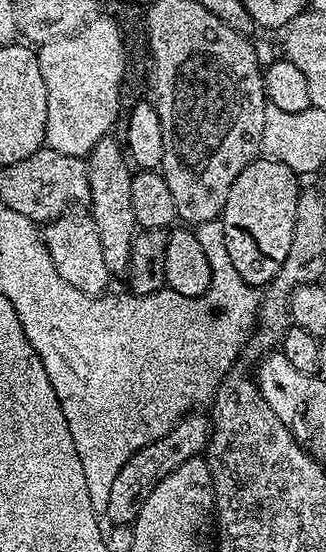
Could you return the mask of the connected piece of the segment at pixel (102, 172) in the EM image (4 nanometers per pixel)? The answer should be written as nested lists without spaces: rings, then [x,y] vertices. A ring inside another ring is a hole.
[[[111,135],[102,137],[85,158],[89,195],[91,196],[89,216],[97,227],[97,239],[101,239],[101,255],[105,259],[108,274],[123,275],[129,267],[133,239],[137,232],[133,215],[133,191],[131,190],[133,169],[129,164],[129,157],[124,146],[120,142],[118,145],[113,138],[114,136]]]

